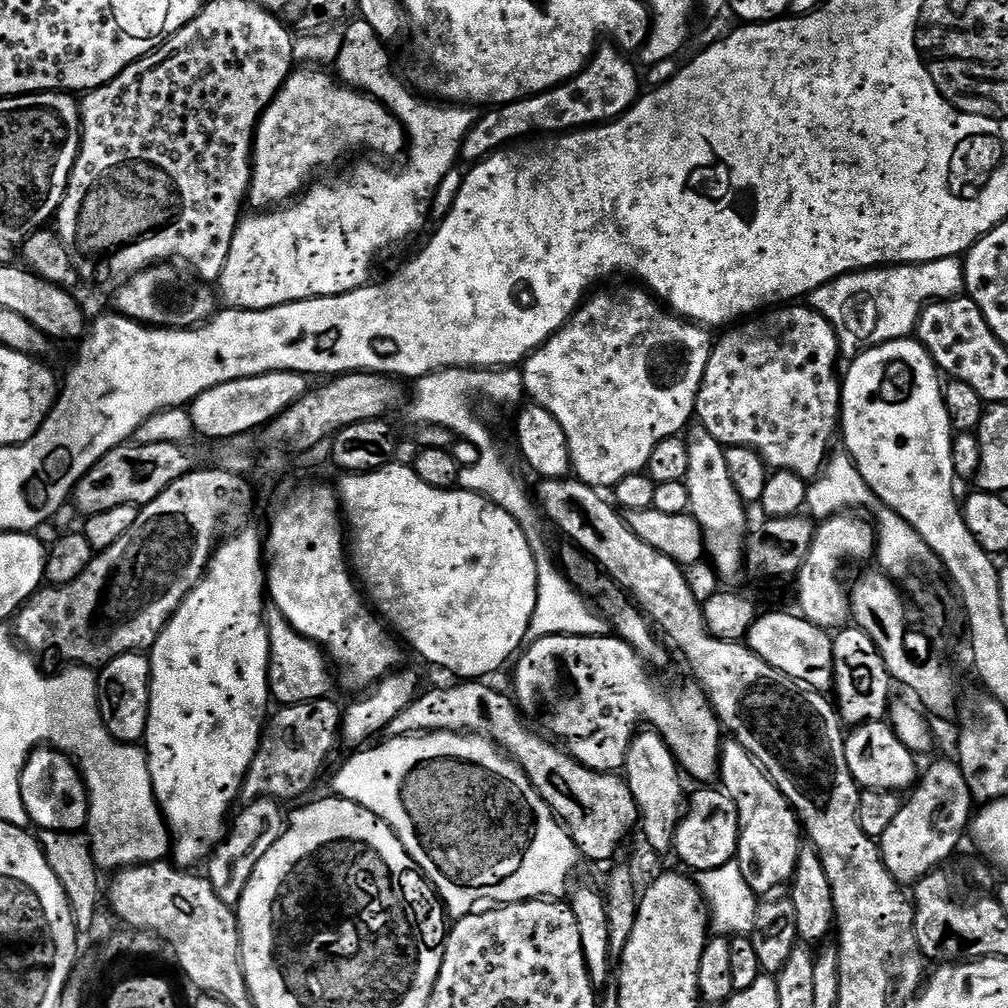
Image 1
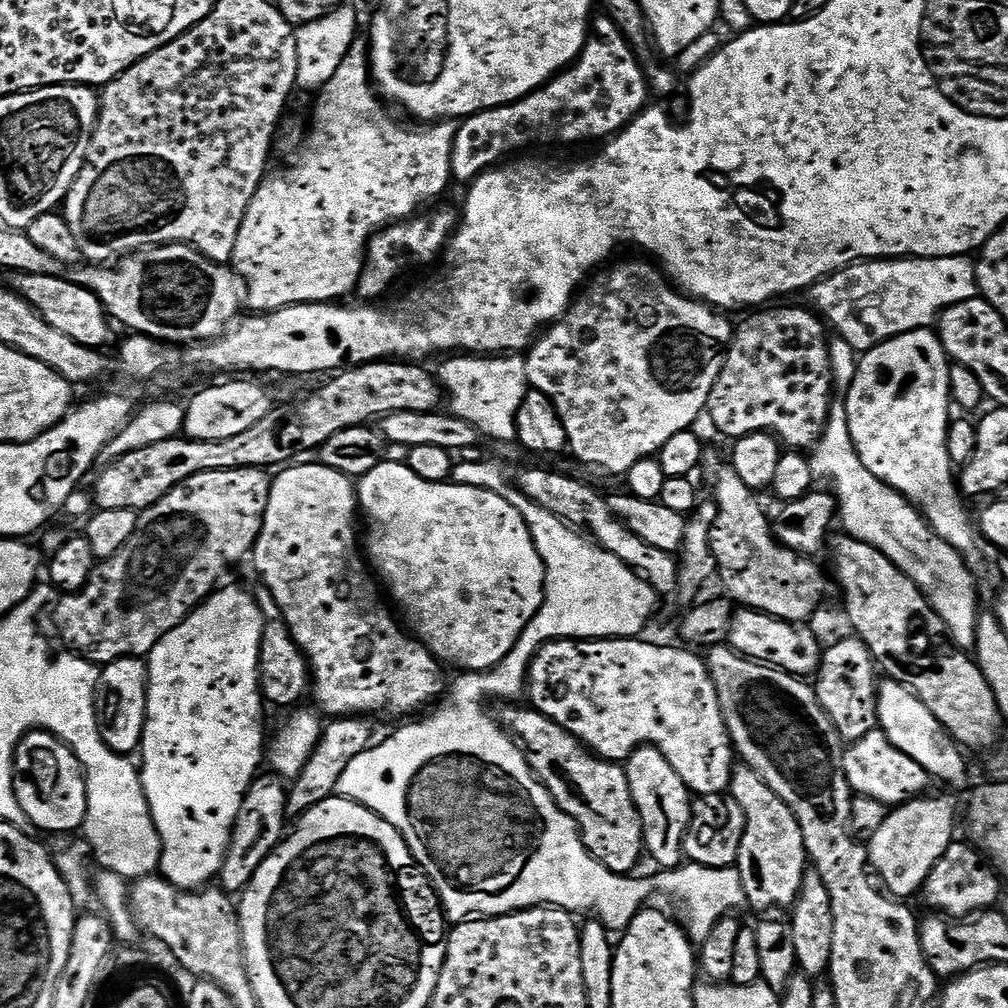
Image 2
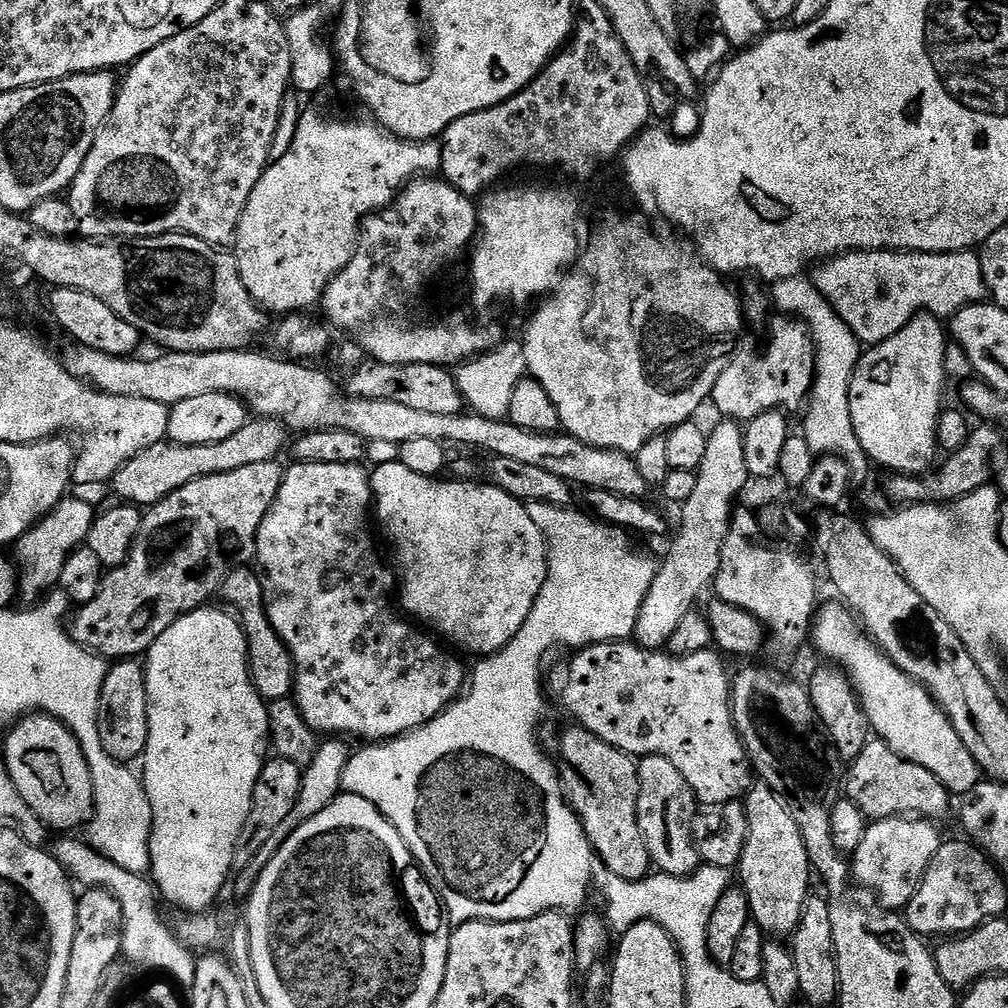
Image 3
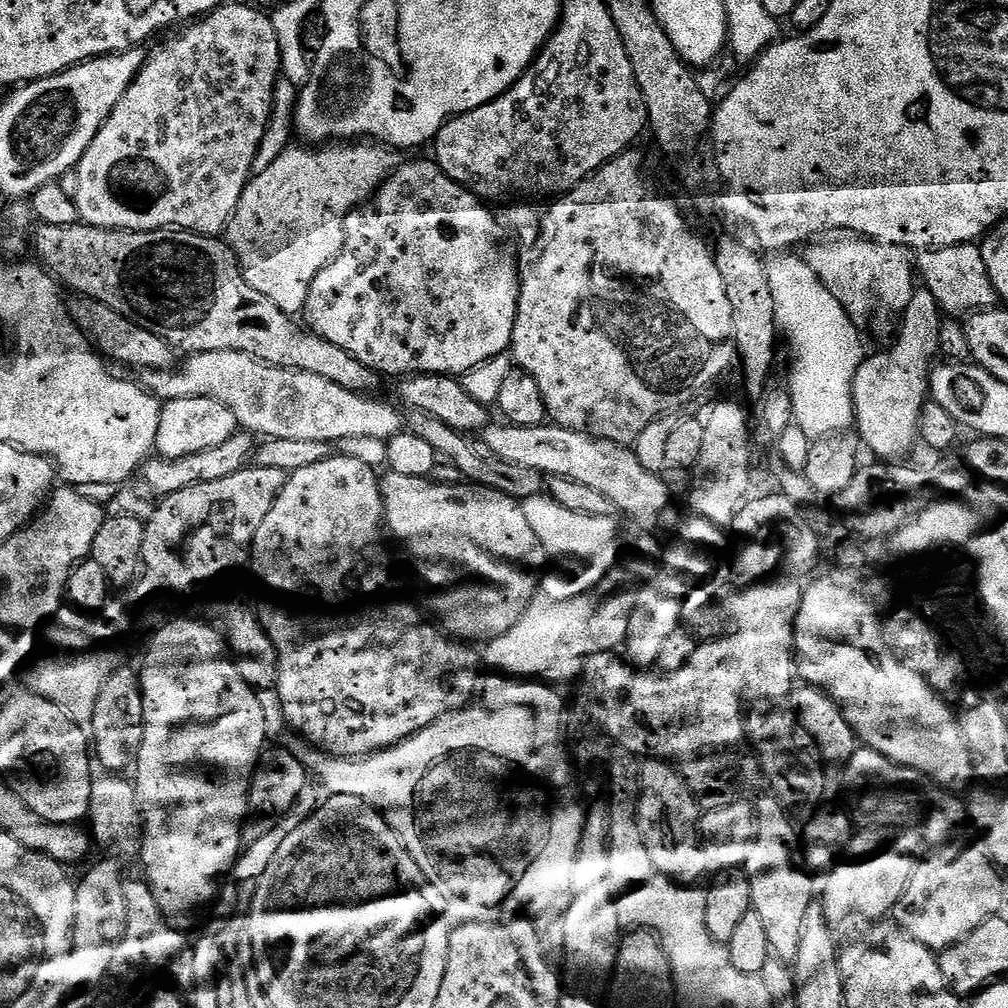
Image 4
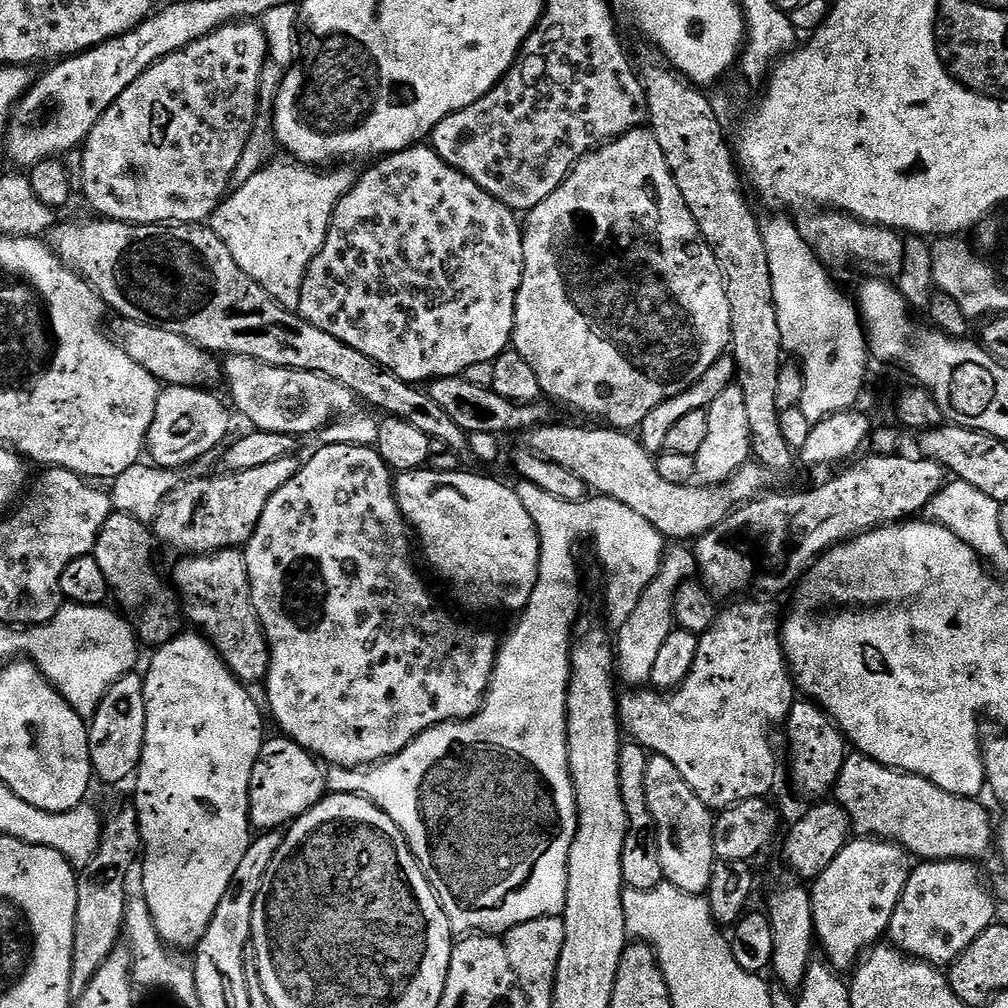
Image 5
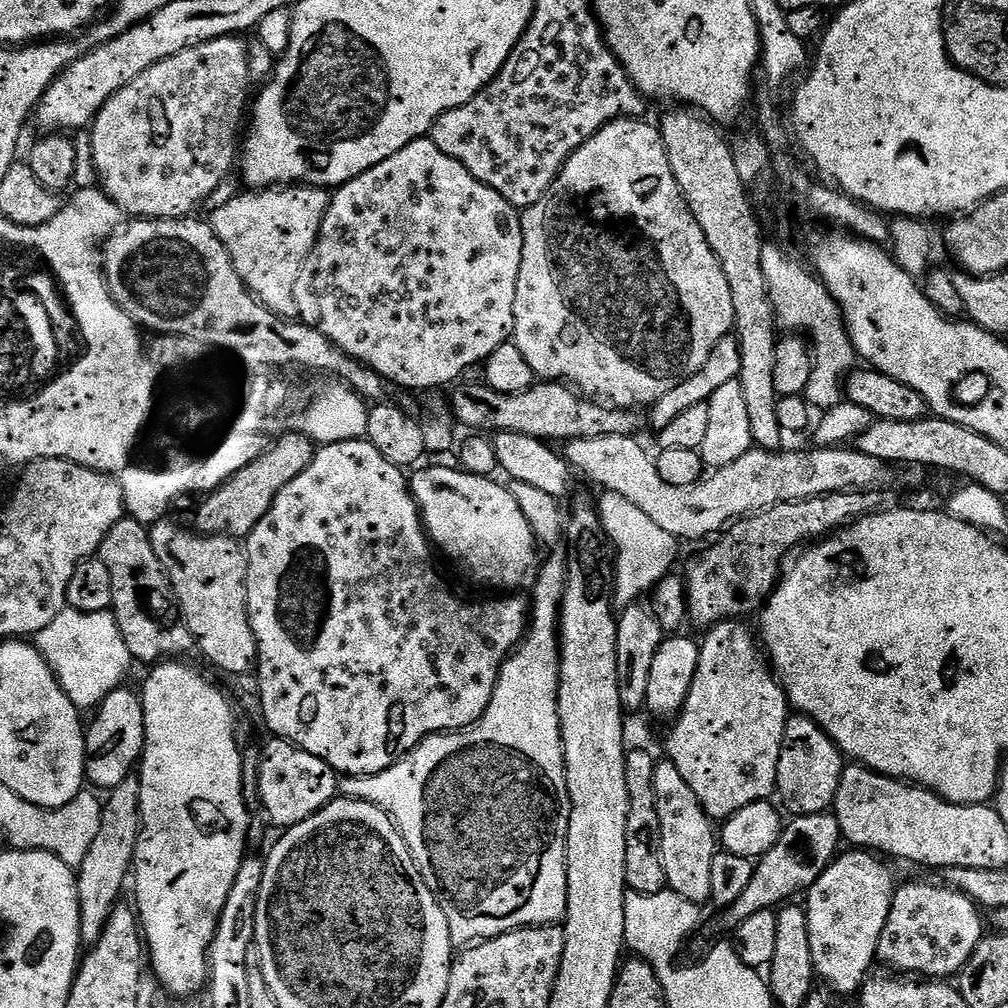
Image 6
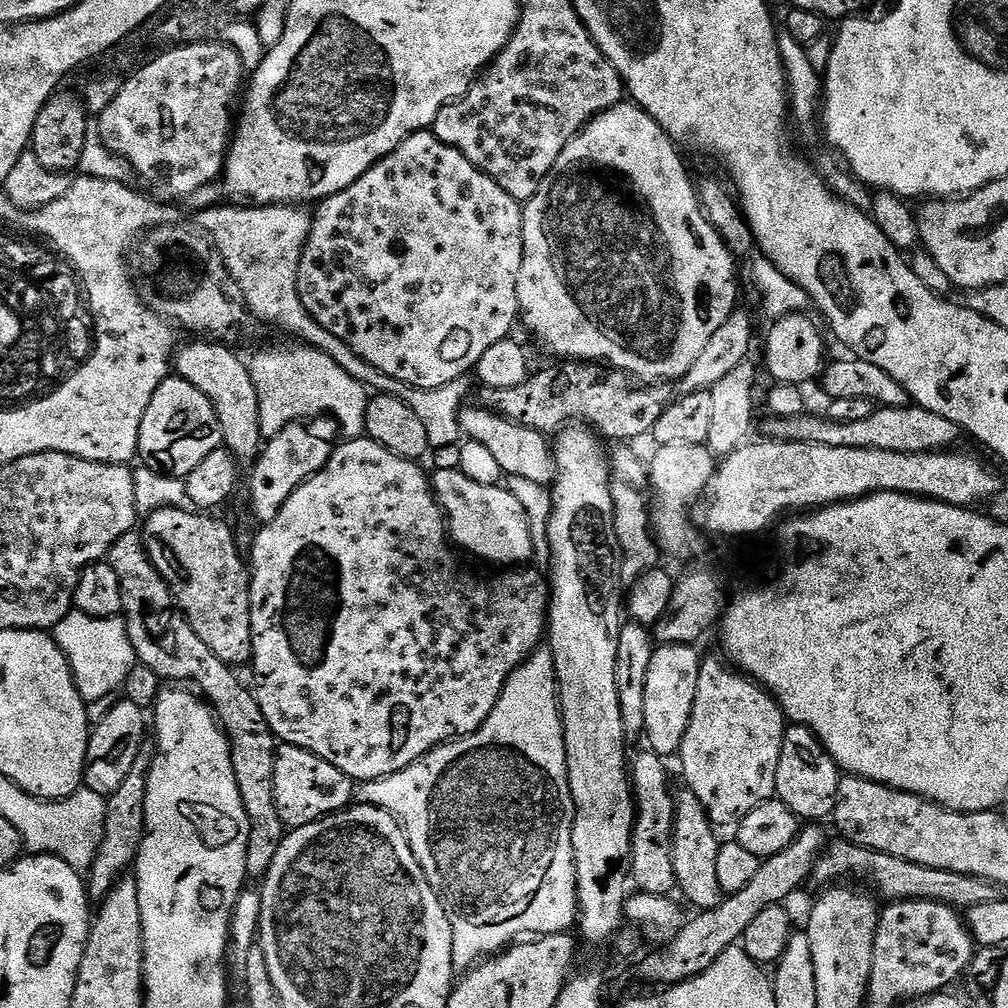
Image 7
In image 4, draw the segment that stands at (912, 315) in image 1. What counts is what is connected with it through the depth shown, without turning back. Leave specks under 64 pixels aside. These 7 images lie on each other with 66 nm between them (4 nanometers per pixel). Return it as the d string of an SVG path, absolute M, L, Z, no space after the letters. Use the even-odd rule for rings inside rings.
M828 234L817 238L807 245L802 252L805 262L818 274L818 278L842 302L850 318L861 326L867 326L876 315L899 317L906 310L914 291L912 284L913 249L900 244L883 244L855 234ZM975 243L955 244L949 248L928 250L921 256L924 256L920 260L920 272L924 275L923 283L934 294L934 298L945 313L960 314L958 312L964 312L963 314L971 314L985 308L997 307L998 297L996 291L990 282L990 274L986 274L986 262L982 262L982 254Z

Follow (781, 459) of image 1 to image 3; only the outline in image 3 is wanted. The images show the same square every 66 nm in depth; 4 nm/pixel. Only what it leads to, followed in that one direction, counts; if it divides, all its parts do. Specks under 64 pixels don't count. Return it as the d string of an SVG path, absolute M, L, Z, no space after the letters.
M776 314L767 321L767 328L768 341L761 348L741 343L728 357L726 370L722 370L710 397L710 404L721 412L721 417L747 422L777 410L799 413L807 405L814 375L814 349L808 327L795 316Z

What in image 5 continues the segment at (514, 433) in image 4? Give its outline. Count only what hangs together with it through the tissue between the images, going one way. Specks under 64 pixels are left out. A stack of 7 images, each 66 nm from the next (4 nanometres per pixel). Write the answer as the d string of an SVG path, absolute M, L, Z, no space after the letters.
M543 423L541 426L531 428L529 432L523 433L523 447L536 456L541 456L543 460L554 462L558 466L578 474L578 478L582 478L582 482L588 485L593 493L609 496L630 506L630 510L642 514L642 518L646 518L646 522L650 522L650 526L657 528L665 538L672 542L692 542L710 531L719 529L727 521L734 506L743 506L748 501L757 499L765 491L764 475L766 475L766 469L763 465L755 462L743 464L739 471L734 473L728 483L723 486L692 488L691 483L666 482L666 478L662 478L662 474L658 474L658 466L654 456L643 448L635 435L629 434L627 431L607 426L571 428L568 424L552 423Z

